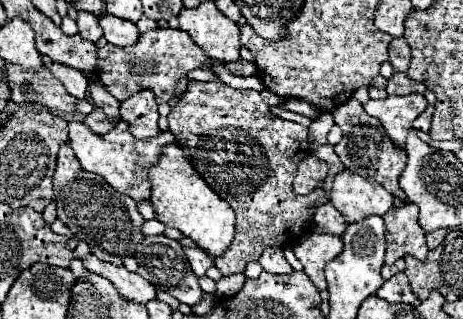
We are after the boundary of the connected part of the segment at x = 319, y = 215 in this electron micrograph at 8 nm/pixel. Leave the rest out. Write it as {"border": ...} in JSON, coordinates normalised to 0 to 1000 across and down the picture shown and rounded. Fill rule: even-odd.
{"border":[[[711,633],[680,658],[680,677],[676,677],[676,721],[680,727],[737,740],[745,727],[745,715],[749,715],[749,696],[732,671],[732,658],[719,652]]]}

